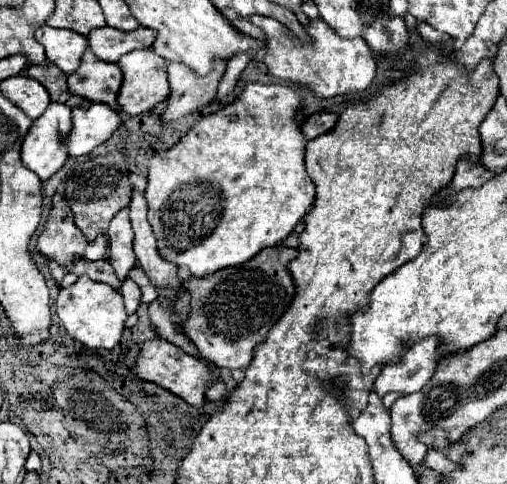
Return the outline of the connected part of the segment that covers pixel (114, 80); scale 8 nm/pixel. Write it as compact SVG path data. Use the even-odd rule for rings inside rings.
M91 49L83 53L79 69L67 77L67 85L73 95L85 97L93 103L105 103L115 111L119 111L117 93L121 81L123 73L119 65L101 61L95 53L91 53Z

